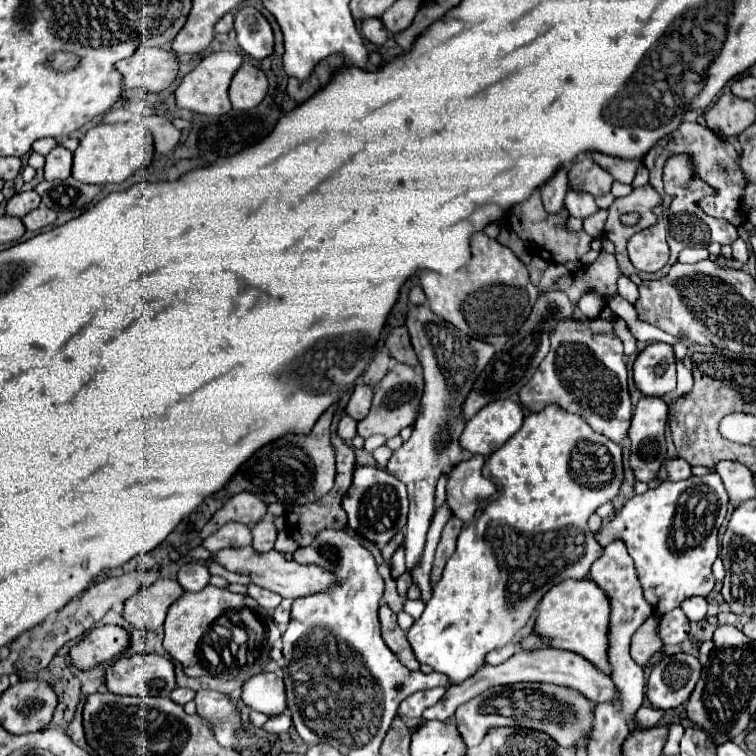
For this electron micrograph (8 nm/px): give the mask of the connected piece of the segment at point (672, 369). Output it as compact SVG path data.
M654 342L634 360L634 384L644 396L666 396L676 390L676 362L670 344Z

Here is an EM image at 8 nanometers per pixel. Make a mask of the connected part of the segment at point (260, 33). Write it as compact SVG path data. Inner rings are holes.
M242 6L234 16L236 40L244 54L252 60L262 60L274 50L274 36L268 20L254 8Z

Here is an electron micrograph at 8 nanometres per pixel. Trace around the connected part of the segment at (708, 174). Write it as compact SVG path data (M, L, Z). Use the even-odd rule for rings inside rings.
M682 122L672 134L664 136L644 158L644 166L648 168L649 172L649 184L652 184L662 196L664 194L662 179L664 162L666 162L666 158L670 158L676 152L688 152L696 175L716 190L716 194L706 196L699 202L700 208L712 217L725 219L734 226L740 226L744 222L744 214L740 210L740 196L744 192L746 178L738 166L738 154L734 150L734 146L698 122Z

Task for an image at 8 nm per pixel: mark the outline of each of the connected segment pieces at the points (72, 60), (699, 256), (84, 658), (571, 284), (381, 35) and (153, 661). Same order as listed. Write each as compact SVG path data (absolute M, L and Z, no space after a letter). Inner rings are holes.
M54 52L54 56L50 56L50 66L56 68L58 72L66 72L68 68L76 68L78 64L78 56L70 56L68 52Z
M688 247L679 253L678 261L681 263L696 263L707 259L709 252L704 247Z
M98 626L88 632L70 650L72 666L78 670L90 670L102 662L122 654L130 644L130 634L120 626Z
M602 250L600 256L590 266L578 268L576 272L568 272L562 278L558 278L554 282L554 288L566 292L574 306L578 306L578 300L586 292L594 292L606 298L606 302L610 302L618 294L616 280L620 278L620 274L622 272L616 264L614 254L608 254Z
M368 18L368 20L362 20L362 34L372 42L372 44L378 44L382 46L388 38L388 32L384 28L384 24L380 22L380 18Z
M158 654L116 660L106 674L106 688L126 696L168 696L176 686L174 664Z

